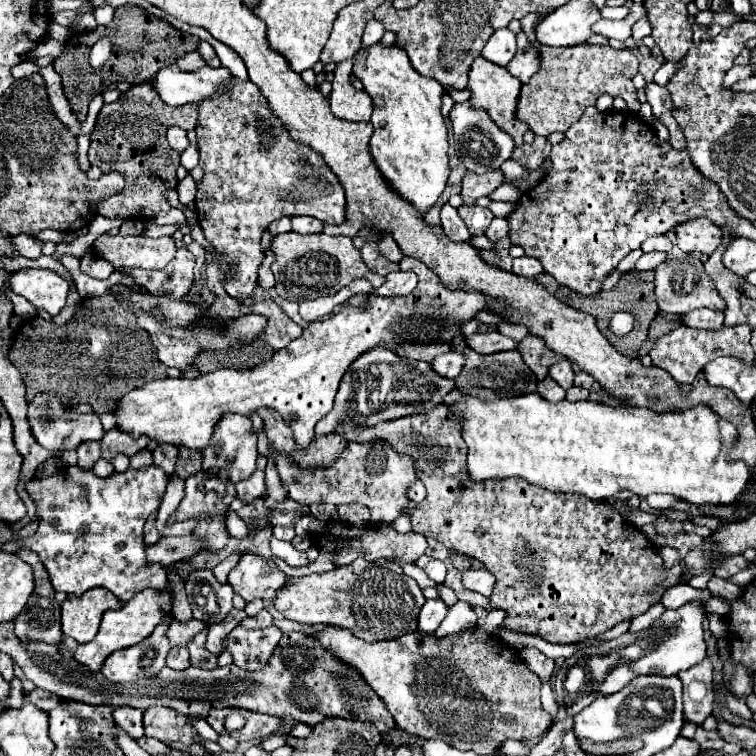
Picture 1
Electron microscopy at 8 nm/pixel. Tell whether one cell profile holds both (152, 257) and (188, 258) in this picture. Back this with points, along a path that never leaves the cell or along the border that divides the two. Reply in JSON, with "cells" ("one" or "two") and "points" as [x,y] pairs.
{"cells":"two","points":[[119,270],[121,267],[143,268],[149,271],[163,270],[168,264],[172,263],[177,248]]}

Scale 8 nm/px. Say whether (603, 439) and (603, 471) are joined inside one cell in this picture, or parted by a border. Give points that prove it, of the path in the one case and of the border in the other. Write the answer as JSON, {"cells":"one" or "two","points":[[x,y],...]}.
{"cells":"one","points":[[607,455]]}

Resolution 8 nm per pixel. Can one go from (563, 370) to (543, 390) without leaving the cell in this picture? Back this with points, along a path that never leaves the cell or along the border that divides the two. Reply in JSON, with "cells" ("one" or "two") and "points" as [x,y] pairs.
{"cells":"two","points":[[549,375],[550,378],[553,378],[562,388],[564,388],[564,390],[567,391]]}

